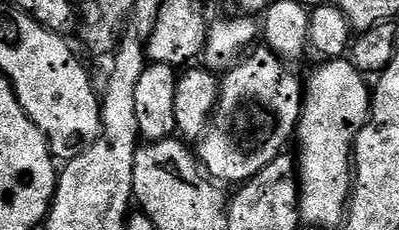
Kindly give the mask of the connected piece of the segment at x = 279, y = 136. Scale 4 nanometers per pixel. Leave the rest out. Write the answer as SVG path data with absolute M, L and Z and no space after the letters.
M253 51L252 57L249 55L243 63L233 67L223 77L225 80L219 81L220 95L216 102L216 109L203 135L199 137L200 145L195 145L194 148L203 171L211 179L223 182L225 185L239 186L244 181L251 180L275 156L281 155L285 151L284 143L291 138L292 127L295 126L296 120L298 121L295 111L292 111L293 113L271 112L268 109L268 103L275 98L276 91L280 88L284 68L280 65L283 64L281 57L275 52L263 51Z

